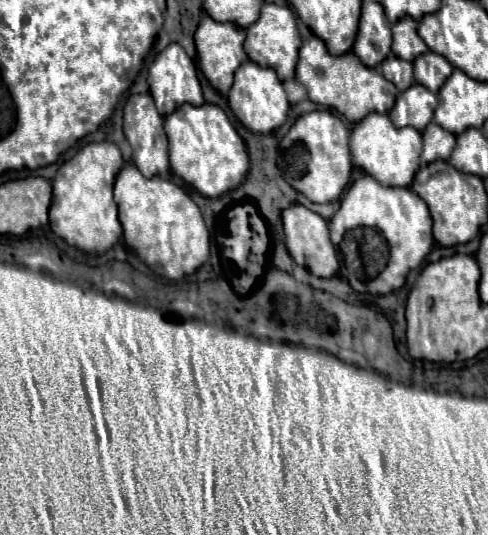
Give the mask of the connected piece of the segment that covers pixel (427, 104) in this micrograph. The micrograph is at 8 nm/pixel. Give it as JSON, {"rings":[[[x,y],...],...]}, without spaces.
{"rings":[[[413,84],[411,88],[407,88],[397,96],[397,102],[389,112],[389,118],[397,128],[411,126],[423,132],[423,128],[433,120],[435,108],[437,108],[437,94],[423,88],[421,84]]]}

